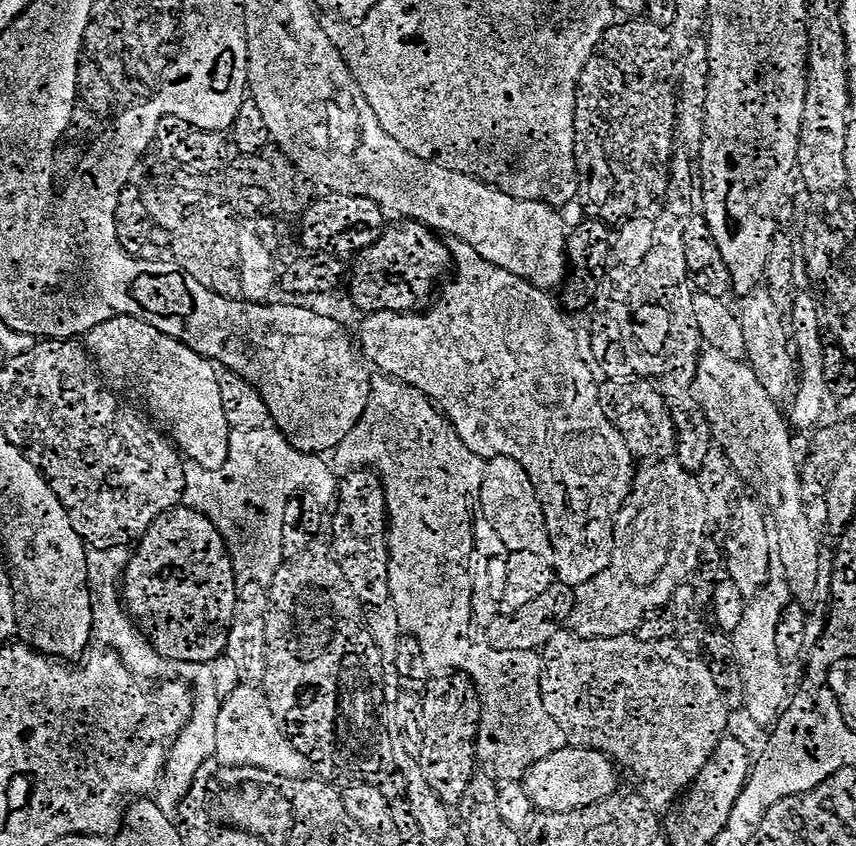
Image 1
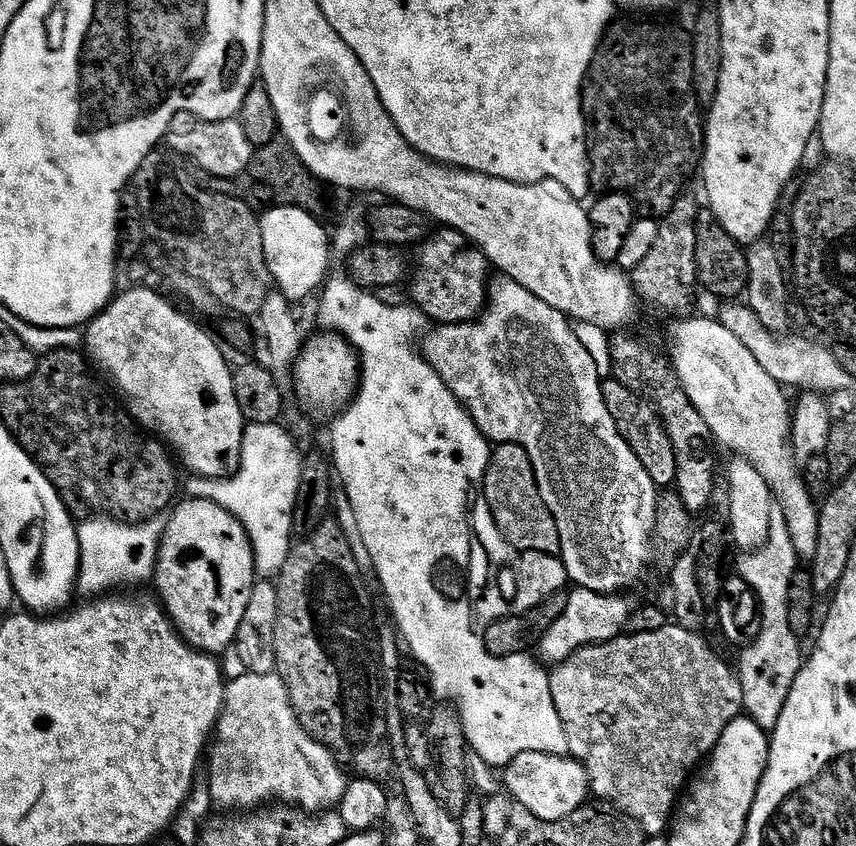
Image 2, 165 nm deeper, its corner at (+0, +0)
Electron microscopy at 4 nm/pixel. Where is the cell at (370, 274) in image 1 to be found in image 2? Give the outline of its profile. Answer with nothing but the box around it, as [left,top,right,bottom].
[411,227,490,326]

